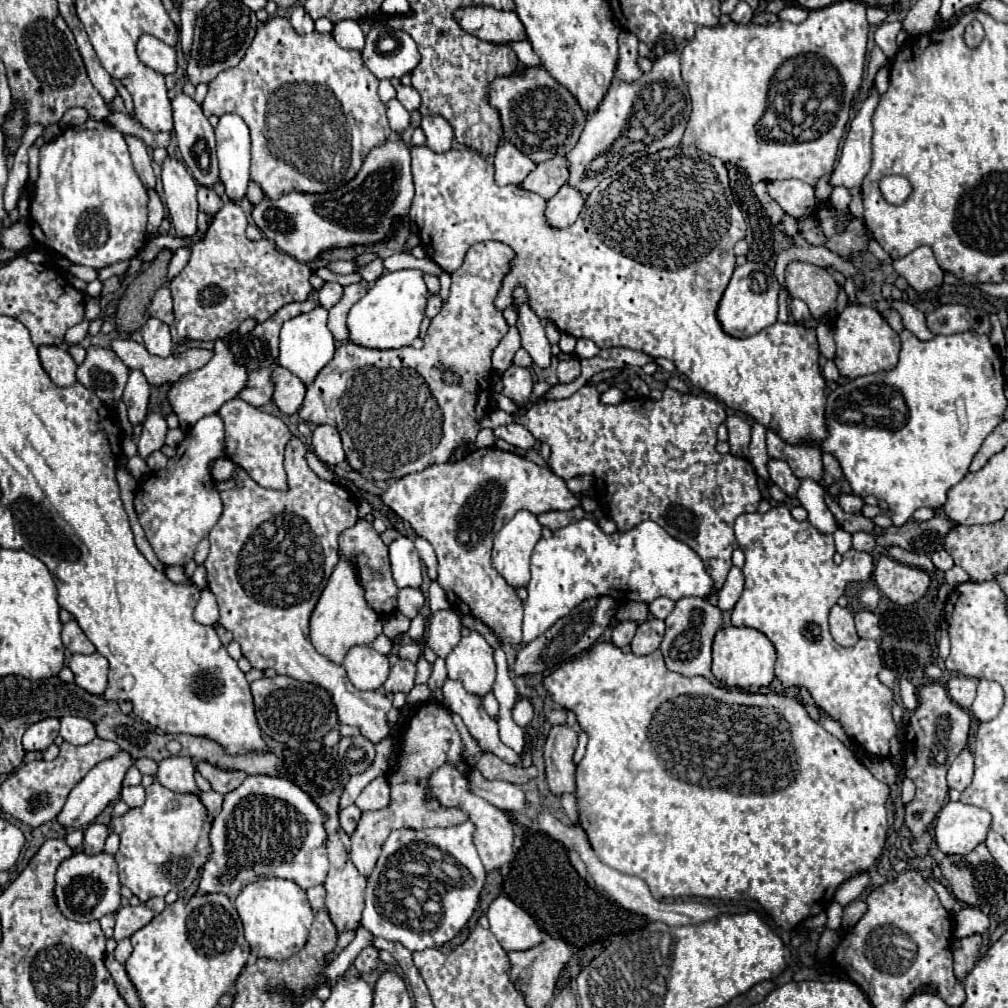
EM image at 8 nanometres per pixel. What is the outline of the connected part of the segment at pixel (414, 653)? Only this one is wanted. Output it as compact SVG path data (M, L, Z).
M412 641L412 643L408 643L408 645L402 645L400 651L398 651L398 655L416 663L416 659L418 659L418 655L420 655L420 647L418 647L418 643Z

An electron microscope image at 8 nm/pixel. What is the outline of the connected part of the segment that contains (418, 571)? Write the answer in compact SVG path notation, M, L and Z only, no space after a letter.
M400 537L392 541L388 549L390 549L390 563L398 589L404 587L418 589L422 585L422 559L414 549L412 539Z

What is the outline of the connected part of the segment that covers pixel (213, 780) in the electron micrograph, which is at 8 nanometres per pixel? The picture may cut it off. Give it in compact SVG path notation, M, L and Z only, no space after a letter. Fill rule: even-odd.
M198 761L198 773L202 777L206 777L212 785L214 791L218 793L230 793L234 791L236 787L242 785L242 781L248 777L246 771L226 771L226 769L220 769L208 761Z

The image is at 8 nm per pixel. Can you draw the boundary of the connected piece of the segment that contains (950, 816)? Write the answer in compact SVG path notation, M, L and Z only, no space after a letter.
M948 801L938 817L934 827L934 839L940 847L940 851L952 855L966 855L976 845L986 841L986 835L990 831L992 815L986 809L966 805L962 801L952 803Z

